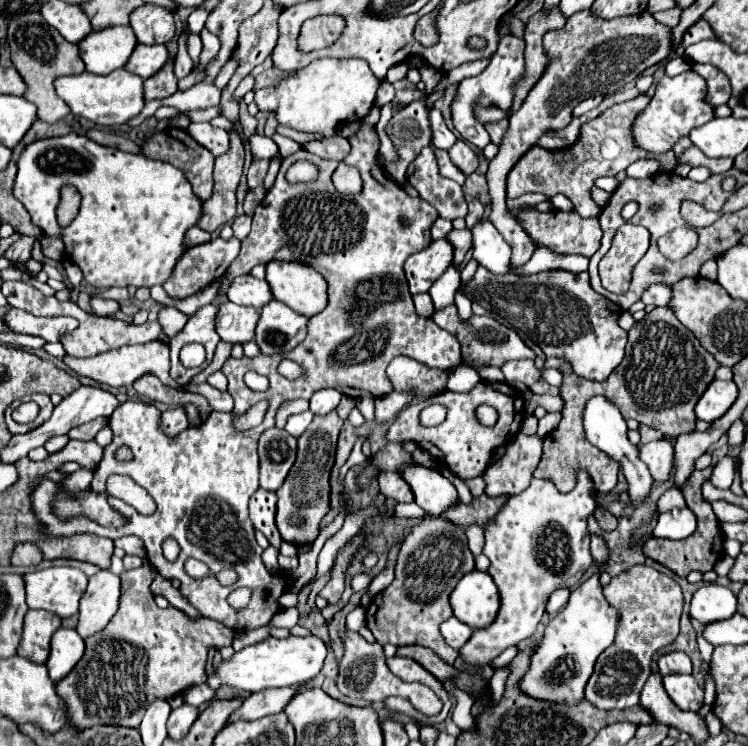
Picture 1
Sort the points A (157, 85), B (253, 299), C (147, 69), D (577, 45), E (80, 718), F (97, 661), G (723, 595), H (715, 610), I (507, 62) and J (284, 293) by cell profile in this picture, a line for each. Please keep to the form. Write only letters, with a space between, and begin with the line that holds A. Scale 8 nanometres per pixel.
A
B
C
D
E F
G H
I
J

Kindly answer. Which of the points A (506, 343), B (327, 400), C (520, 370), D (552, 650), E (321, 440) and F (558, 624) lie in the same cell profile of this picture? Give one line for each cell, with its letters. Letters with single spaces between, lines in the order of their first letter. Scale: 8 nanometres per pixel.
A
B
C
D F
E

